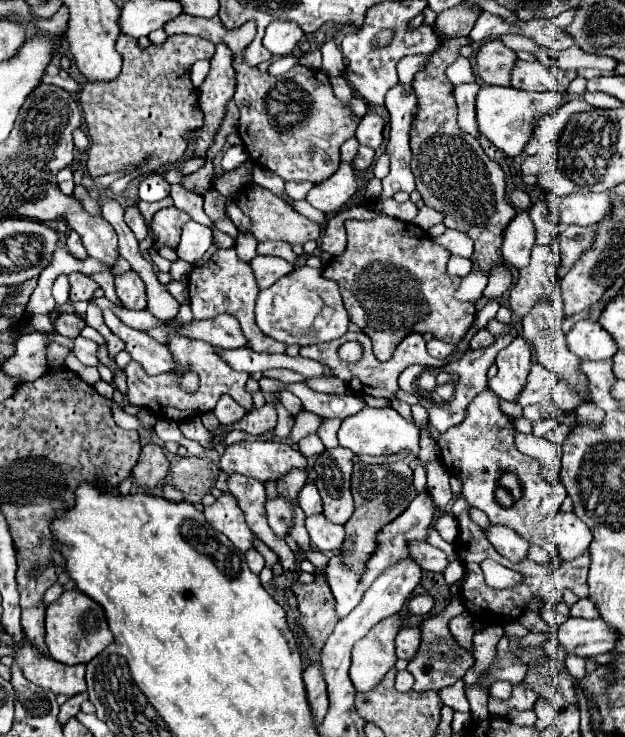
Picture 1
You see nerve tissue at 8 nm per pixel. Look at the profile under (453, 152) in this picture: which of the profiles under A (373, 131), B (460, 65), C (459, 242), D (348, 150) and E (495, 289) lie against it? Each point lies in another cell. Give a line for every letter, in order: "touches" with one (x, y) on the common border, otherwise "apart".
A: apart
B: touches (446, 73)
C: touches (468, 236)
D: apart
E: touches (496, 265)

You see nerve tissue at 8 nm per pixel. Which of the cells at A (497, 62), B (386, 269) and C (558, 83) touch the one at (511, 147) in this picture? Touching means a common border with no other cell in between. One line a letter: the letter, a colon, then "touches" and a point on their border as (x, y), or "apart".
A: touches (496, 85)
B: apart
C: touches (536, 91)

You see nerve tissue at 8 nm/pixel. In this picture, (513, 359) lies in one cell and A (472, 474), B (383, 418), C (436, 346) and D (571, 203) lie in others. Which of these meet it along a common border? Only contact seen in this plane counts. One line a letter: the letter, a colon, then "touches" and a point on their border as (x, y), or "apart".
A: touches (494, 391)
B: apart
C: apart
D: apart

